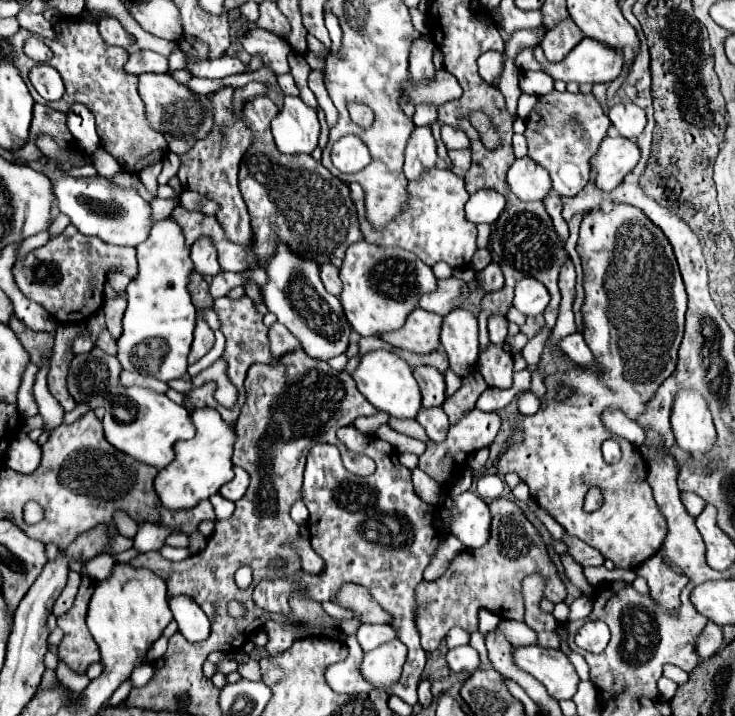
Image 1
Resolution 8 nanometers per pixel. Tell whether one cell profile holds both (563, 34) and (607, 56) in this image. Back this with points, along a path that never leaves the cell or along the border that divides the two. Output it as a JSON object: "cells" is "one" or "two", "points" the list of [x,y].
{"cells":"two","points":[[543,52],[544,56],[551,63],[560,63],[581,42],[581,39],[583,39],[584,36]]}

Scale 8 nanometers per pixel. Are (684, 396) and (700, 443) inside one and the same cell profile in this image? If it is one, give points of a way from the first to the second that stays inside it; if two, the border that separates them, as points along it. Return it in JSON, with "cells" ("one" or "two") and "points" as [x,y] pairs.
{"cells":"one","points":[[694,420]]}

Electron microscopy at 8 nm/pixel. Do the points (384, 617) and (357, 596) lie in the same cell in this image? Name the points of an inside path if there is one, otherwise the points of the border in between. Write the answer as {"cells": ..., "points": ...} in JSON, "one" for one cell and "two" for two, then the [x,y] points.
{"cells":"one","points":[[371,608]]}

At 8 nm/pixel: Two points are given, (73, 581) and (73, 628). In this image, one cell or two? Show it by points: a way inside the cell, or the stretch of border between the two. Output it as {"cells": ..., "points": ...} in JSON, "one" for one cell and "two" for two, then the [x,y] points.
{"cells":"two","points":[[58,618],[73,607],[83,577]]}

